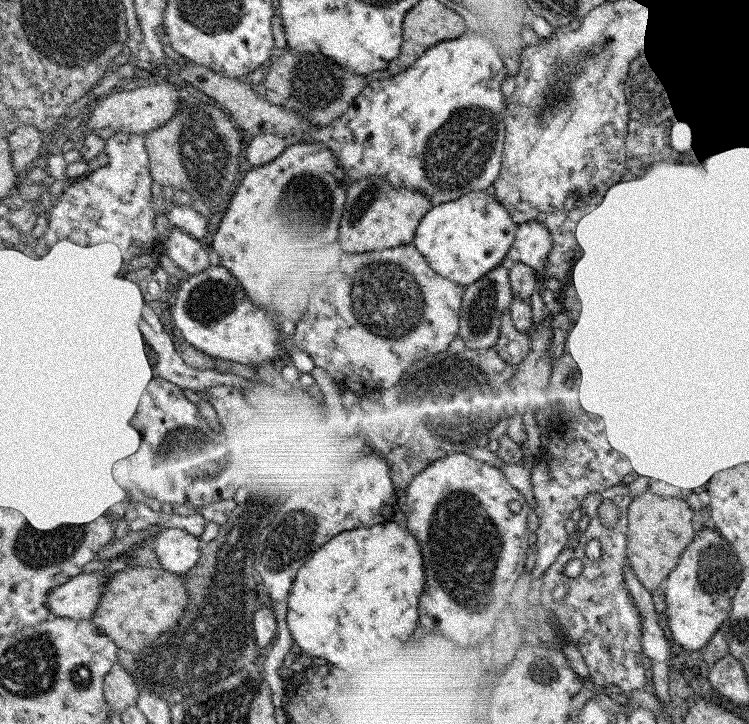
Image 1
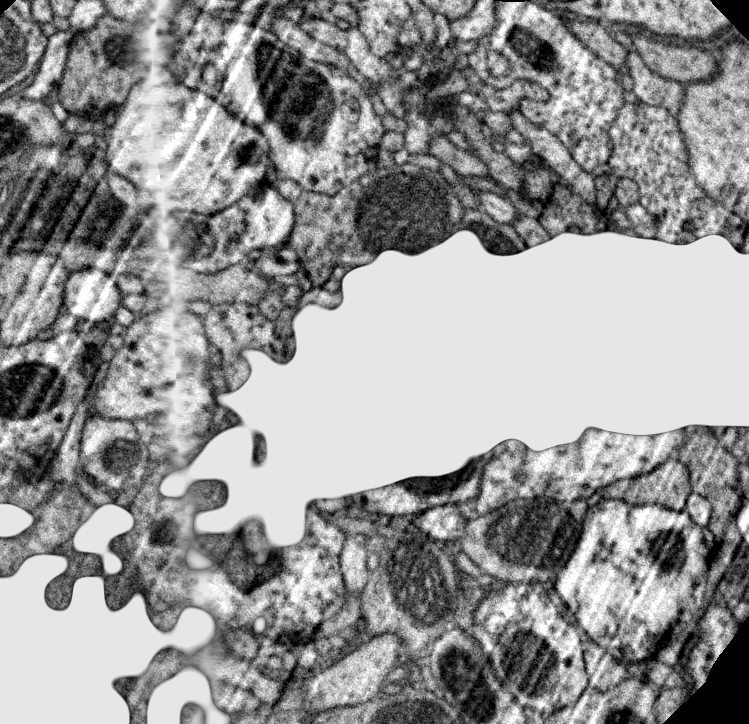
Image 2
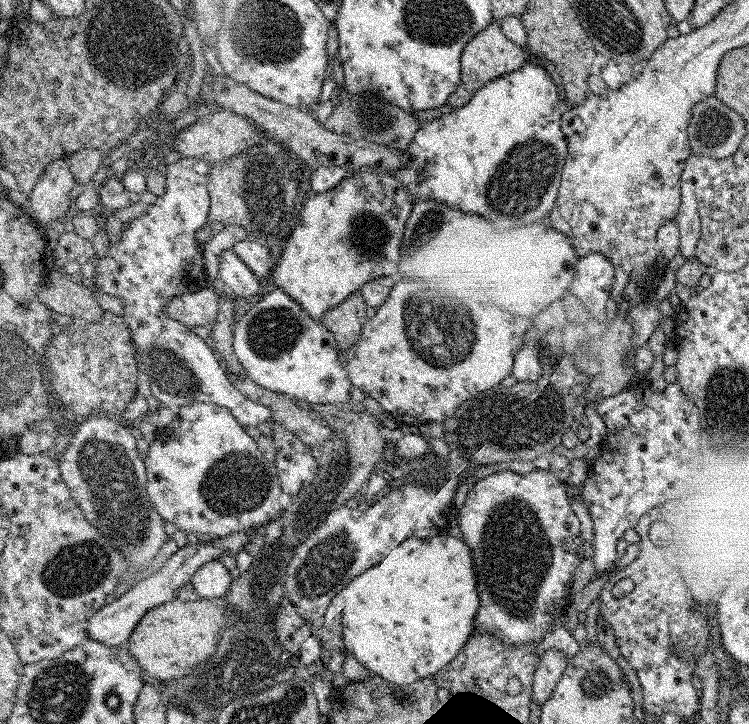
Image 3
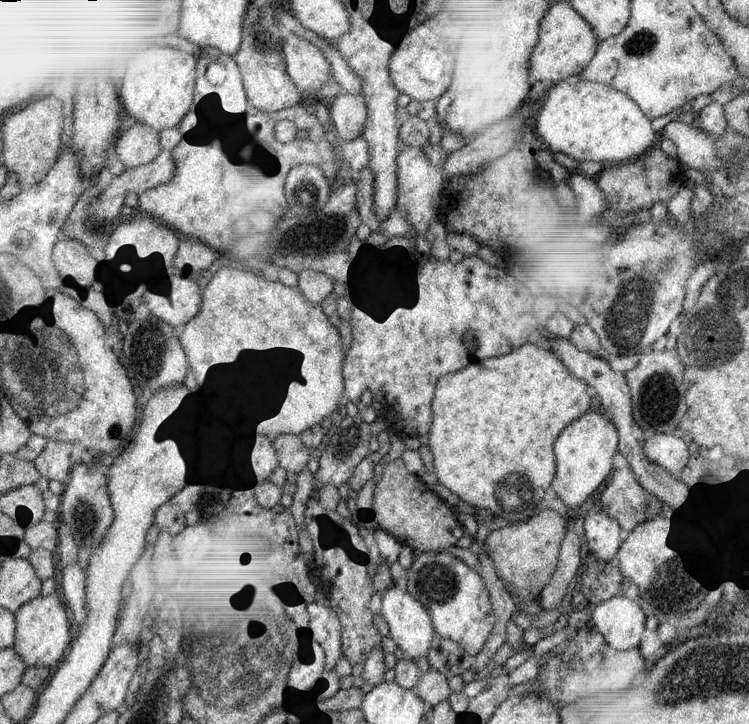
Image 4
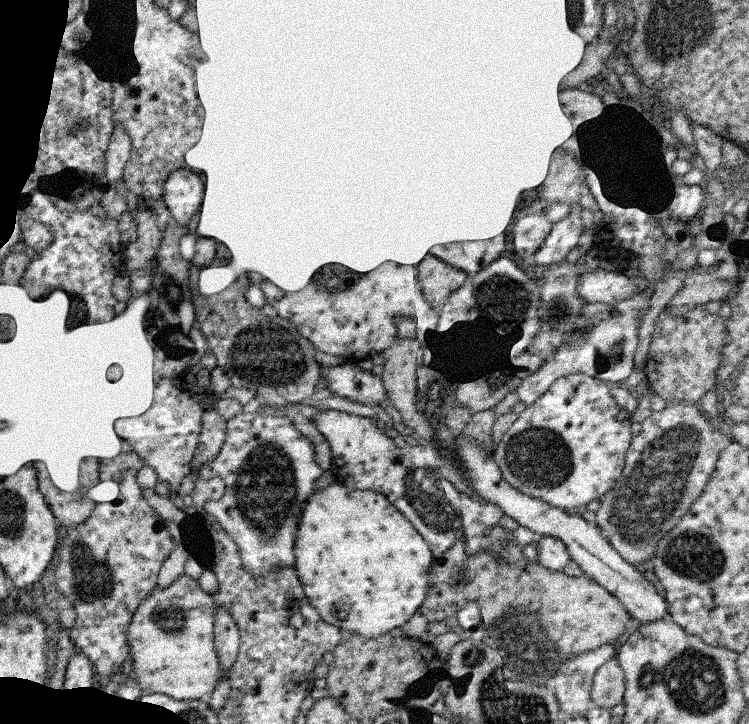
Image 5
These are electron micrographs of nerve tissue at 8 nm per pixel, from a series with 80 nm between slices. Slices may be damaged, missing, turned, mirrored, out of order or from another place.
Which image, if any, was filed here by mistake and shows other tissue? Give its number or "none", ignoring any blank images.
4

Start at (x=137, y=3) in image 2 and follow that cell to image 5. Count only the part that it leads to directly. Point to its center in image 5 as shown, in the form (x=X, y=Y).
(x=324, y=719)

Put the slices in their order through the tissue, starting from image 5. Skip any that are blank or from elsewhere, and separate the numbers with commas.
5, 3, 1, 2

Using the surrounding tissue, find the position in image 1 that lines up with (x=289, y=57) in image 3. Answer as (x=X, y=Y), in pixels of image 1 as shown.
(x=231, y=27)

